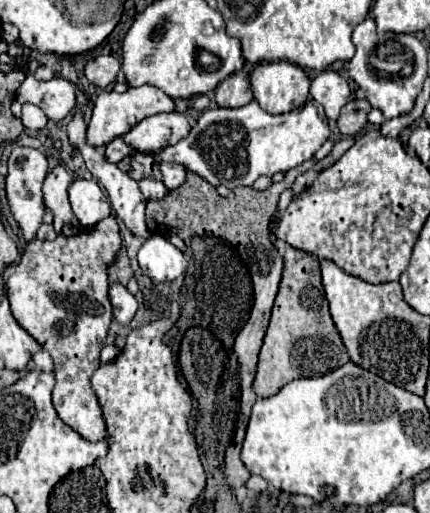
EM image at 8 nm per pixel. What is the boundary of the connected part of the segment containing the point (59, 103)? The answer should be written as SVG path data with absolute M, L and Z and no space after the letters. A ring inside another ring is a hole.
M28 74L16 92L16 100L20 104L24 102L36 104L50 120L64 120L76 106L72 82L60 76L48 82L38 82L32 74Z

